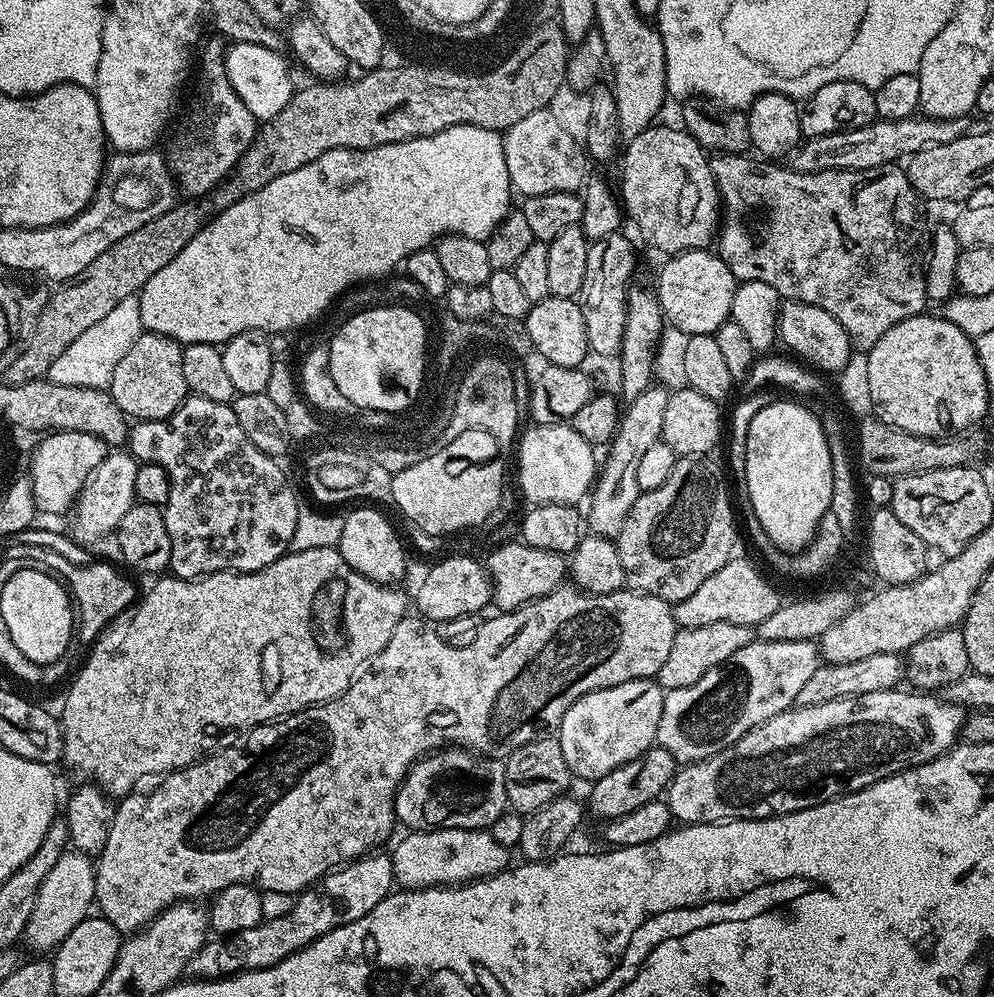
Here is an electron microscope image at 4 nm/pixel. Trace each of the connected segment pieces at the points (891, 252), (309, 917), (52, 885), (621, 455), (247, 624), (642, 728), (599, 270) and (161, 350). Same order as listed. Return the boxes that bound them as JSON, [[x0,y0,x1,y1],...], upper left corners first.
[[711,154,930,350],[187,855,394,980],[23,850,96,950],[586,386,670,538],[58,548,410,798],[558,678,664,782],[578,231,636,357],[110,331,190,421]]

